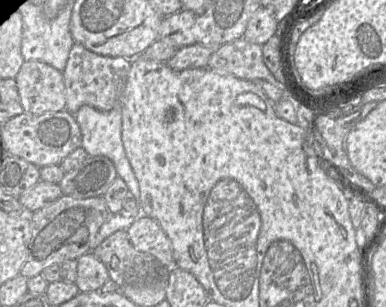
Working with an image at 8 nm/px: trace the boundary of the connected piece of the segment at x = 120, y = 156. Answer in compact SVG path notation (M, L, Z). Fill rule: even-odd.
M83 105L76 112L75 118L81 130L81 147L89 156L108 157L113 162L117 175L125 181L130 193L140 202L139 183L126 156L122 142L122 112L120 105L114 106L114 108L109 111L101 111L91 106Z

